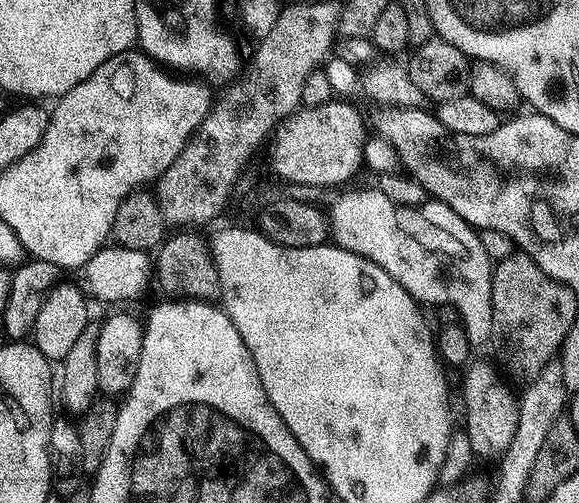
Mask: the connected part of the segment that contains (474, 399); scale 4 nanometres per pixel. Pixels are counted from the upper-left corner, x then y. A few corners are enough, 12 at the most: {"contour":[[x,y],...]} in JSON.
{"contour":[[492,361],[462,373],[463,420],[472,453],[502,458],[519,402]]}

